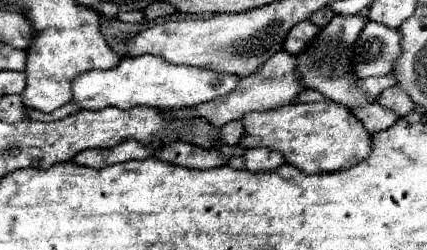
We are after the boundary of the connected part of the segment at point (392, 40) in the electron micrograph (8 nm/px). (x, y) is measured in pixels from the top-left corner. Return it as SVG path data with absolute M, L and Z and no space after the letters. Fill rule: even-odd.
M369 21L353 47L353 69L359 79L387 75L401 53L401 33Z

